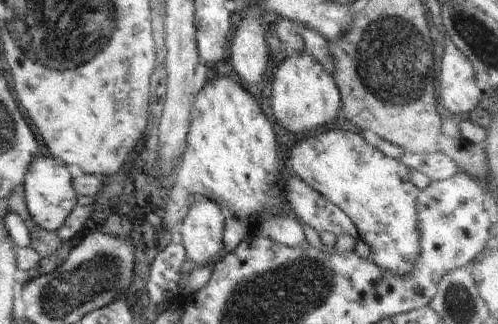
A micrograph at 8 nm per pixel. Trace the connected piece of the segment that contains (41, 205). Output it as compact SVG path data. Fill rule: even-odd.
M39 155L29 163L22 187L31 219L45 231L56 232L61 229L69 213L77 206L78 195L75 193L69 169L62 161L51 155Z

